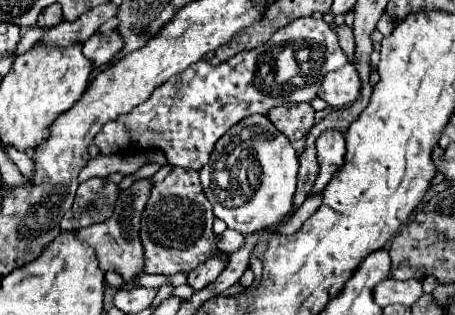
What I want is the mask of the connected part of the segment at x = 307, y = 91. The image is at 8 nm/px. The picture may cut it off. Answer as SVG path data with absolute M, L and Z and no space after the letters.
M300 17L252 51L242 51L216 67L208 61L198 61L180 75L174 75L148 101L106 123L94 143L104 155L116 155L128 145L156 147L164 151L170 165L200 171L208 163L214 143L240 119L252 113L266 115L272 107L284 103L310 103L318 95L322 77L346 63L348 57L328 23Z

